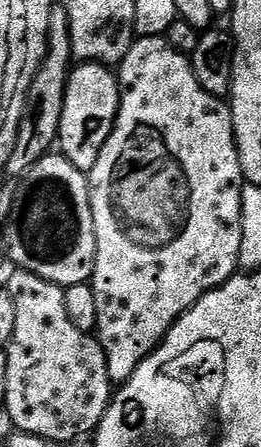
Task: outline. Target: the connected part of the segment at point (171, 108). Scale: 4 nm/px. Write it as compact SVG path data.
M144 35L136 38L129 53L118 64L117 78L123 92L119 101L119 113L115 117L110 134L99 150L97 161L89 172L91 184L91 208L93 209L93 229L97 233L97 257L95 272L91 275L90 288L95 292L97 321L95 331L99 344L107 358L107 368L112 380L127 381L140 361L147 358L174 325L206 291L220 287L225 280L240 270L239 254L243 236L243 189L245 180L241 169L241 157L235 140L235 126L231 120L231 108L220 96L211 95L197 81L190 58L175 48L166 38Z

